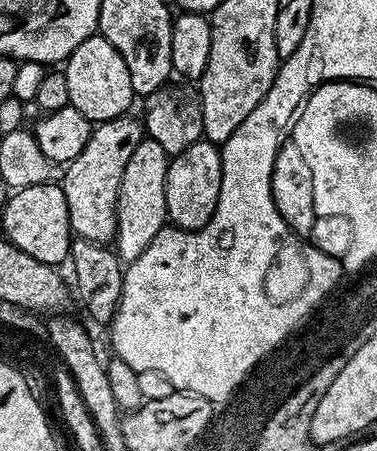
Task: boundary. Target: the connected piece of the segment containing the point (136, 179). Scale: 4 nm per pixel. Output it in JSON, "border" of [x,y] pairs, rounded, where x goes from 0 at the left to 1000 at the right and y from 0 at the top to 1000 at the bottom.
{"border":[[[385,306],[353,333],[342,348],[342,368],[321,395],[316,437],[310,439],[310,510],[300,534],[302,557],[318,576],[345,581],[374,572],[395,548],[395,537],[416,528],[430,506],[446,503],[443,450],[438,448],[438,404],[448,344],[427,328],[424,317]]]}

